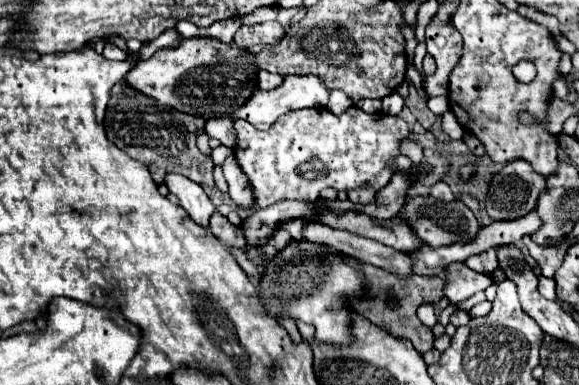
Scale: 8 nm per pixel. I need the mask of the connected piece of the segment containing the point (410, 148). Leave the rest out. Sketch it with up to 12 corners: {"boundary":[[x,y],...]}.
{"boundary":[[403,138],[401,154],[415,166],[423,160],[423,150],[413,140]]}

